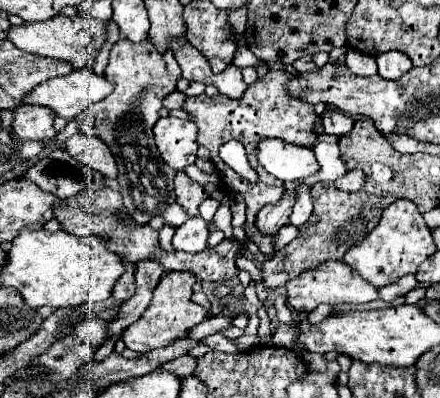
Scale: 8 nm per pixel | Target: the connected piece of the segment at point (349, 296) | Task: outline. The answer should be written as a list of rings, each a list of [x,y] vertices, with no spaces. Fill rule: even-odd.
[[[330,260],[328,264],[322,264],[320,268],[302,272],[296,280],[290,280],[286,290],[288,290],[290,306],[302,314],[312,312],[320,304],[330,304],[330,306],[364,304],[364,302],[372,302],[378,298],[378,290],[372,284],[368,284],[360,274],[356,274],[352,268],[348,268],[346,262],[338,262],[338,260]]]

